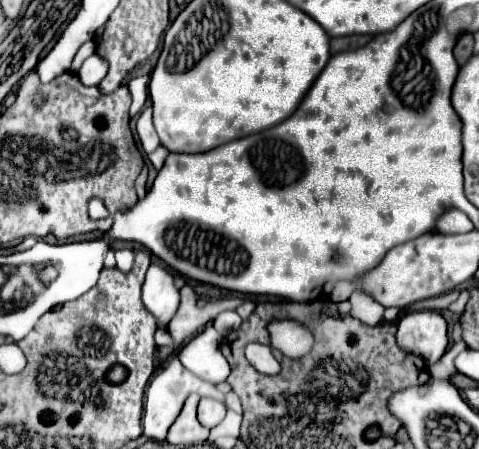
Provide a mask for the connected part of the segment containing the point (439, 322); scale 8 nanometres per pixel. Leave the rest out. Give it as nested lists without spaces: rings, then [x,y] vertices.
[[[408,311],[398,321],[396,339],[402,351],[420,355],[426,365],[434,365],[448,345],[446,319],[436,311]]]

